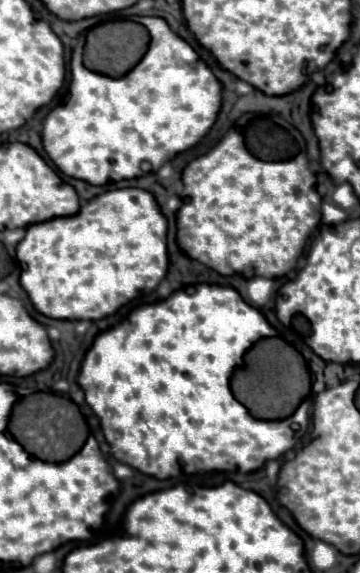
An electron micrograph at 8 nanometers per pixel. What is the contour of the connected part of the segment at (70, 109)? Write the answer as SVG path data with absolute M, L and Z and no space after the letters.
M140 17L138 21L150 31L150 51L122 79L90 75L78 63L78 51L72 51L70 99L42 121L42 145L68 177L90 185L134 179L142 175L142 161L150 161L152 171L158 171L176 153L196 145L216 121L222 87L208 65L170 31L164 19Z

